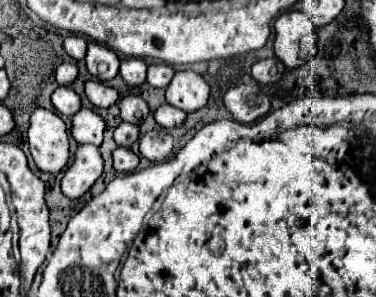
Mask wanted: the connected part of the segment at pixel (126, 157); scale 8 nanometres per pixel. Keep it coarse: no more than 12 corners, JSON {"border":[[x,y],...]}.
{"border":[[126,147],[112,153],[114,169],[130,173],[138,167],[138,155]]}

